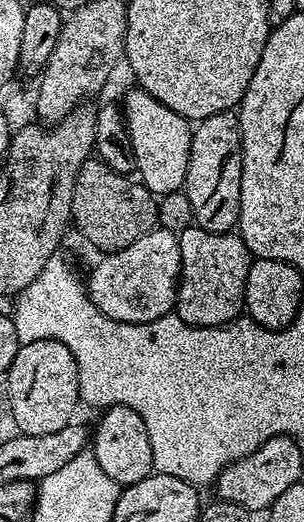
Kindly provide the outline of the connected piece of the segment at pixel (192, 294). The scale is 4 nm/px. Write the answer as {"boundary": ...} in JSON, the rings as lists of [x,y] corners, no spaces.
{"boundary":[[[193,224],[179,231],[178,237],[180,285],[176,287],[176,315],[191,326],[224,326],[241,317],[246,276],[254,259],[239,233],[206,232],[206,228]]]}

